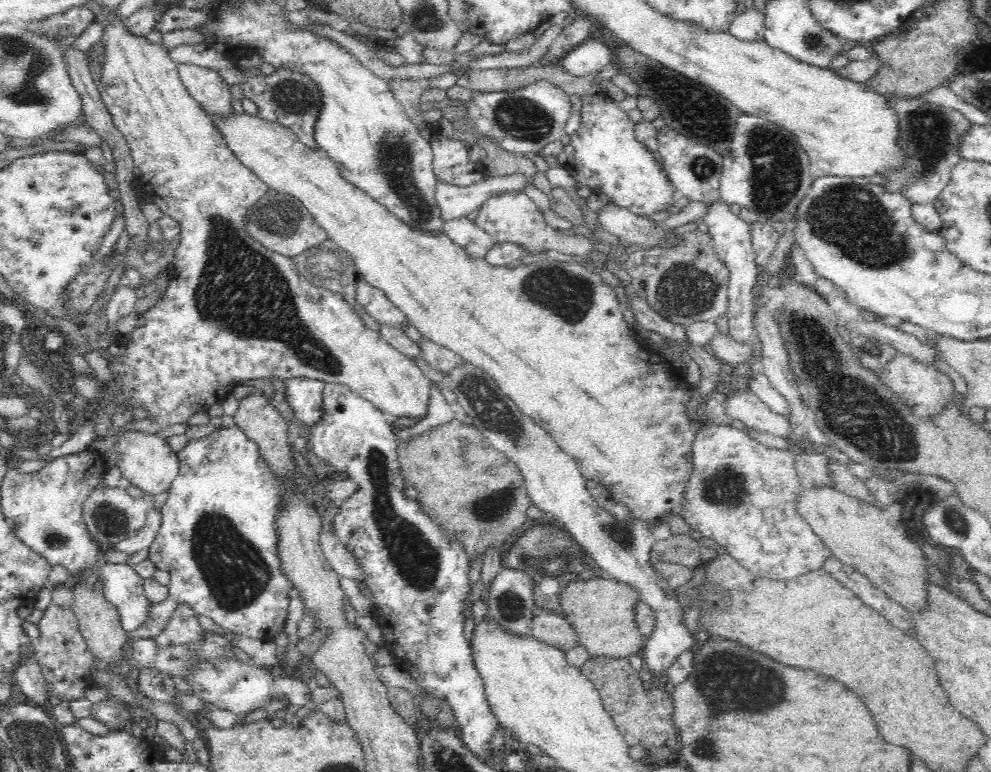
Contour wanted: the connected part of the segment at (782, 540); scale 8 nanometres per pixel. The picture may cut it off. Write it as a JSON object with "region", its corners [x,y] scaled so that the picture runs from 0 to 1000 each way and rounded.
{"region":[[[710,549],[698,575],[698,589],[701,609],[696,619],[698,624],[694,622],[694,637],[690,640],[692,653],[688,661],[688,671],[697,687],[718,697],[749,733],[779,751],[797,751],[807,744],[829,737],[831,728],[840,723],[840,711],[831,705],[803,657],[813,633],[807,623],[800,583],[775,580],[761,570],[755,560],[738,551]]]}

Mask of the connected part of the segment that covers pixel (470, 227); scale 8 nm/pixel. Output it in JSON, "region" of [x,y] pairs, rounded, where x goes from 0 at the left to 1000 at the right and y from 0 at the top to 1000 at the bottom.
{"region":[[[460,281],[449,286],[447,301],[462,320],[469,324],[473,334],[488,335],[502,311],[484,291],[471,281]]]}

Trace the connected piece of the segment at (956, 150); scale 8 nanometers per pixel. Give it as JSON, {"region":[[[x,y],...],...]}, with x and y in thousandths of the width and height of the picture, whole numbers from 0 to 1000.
{"region":[[[900,127],[899,137],[905,150],[907,197],[912,210],[909,214],[900,218],[900,220],[890,222],[890,240],[898,251],[909,251],[918,263],[938,264],[953,246],[958,237],[961,225],[961,218],[969,212],[971,205],[971,183],[982,168],[983,158],[979,158],[969,142],[949,137],[949,135],[936,135],[932,127]]]}

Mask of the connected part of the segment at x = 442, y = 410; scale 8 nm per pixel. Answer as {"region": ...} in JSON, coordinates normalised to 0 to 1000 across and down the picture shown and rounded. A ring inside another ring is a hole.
{"region":[[[435,503],[435,513],[432,527],[432,539],[422,545],[416,554],[408,554],[408,557],[396,557],[396,561],[402,567],[403,573],[411,571],[413,567],[423,565],[426,560],[432,560],[441,552],[456,547],[460,541],[458,530],[449,518],[444,503]]]}

